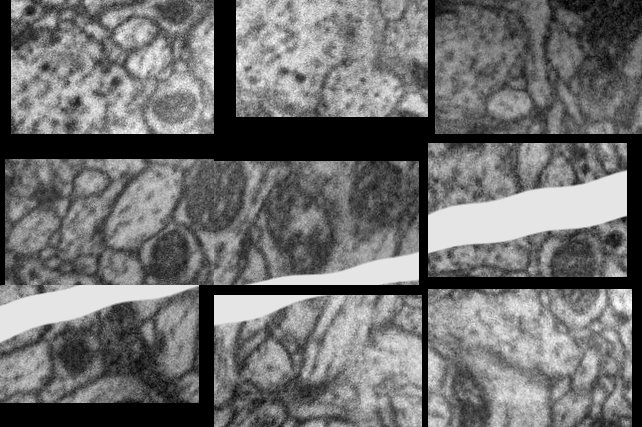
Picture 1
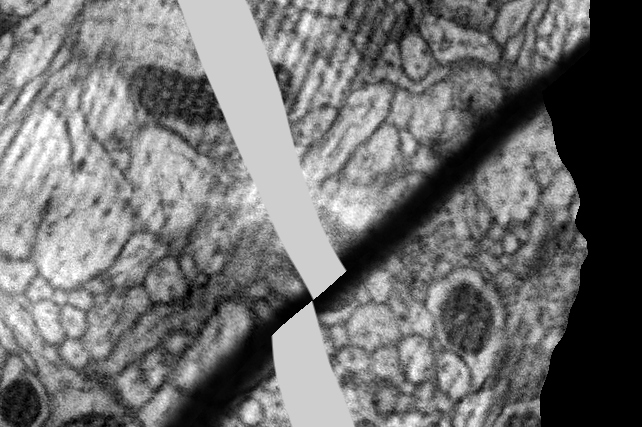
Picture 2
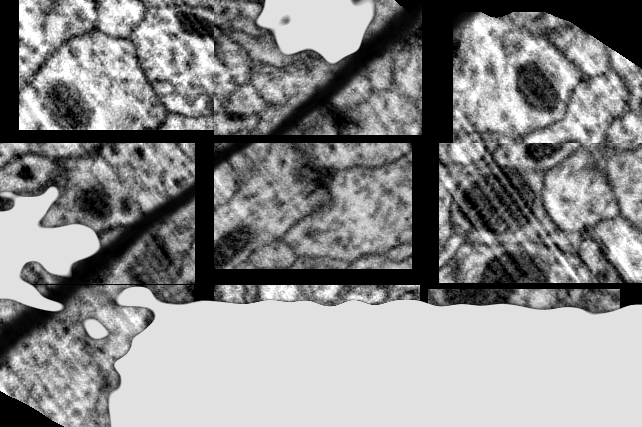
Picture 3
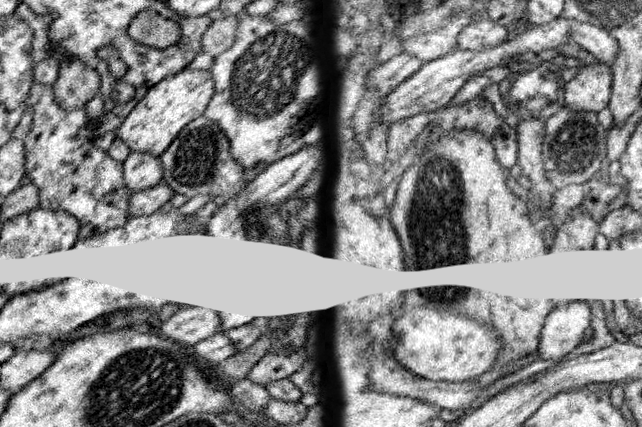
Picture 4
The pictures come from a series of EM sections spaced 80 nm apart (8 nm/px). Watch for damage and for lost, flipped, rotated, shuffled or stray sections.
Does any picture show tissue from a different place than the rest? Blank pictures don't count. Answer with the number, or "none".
3

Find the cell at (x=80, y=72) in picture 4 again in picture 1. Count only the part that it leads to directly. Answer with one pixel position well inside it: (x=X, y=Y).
(x=30, y=237)

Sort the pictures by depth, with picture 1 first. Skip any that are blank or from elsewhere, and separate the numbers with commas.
1, 2, 4

